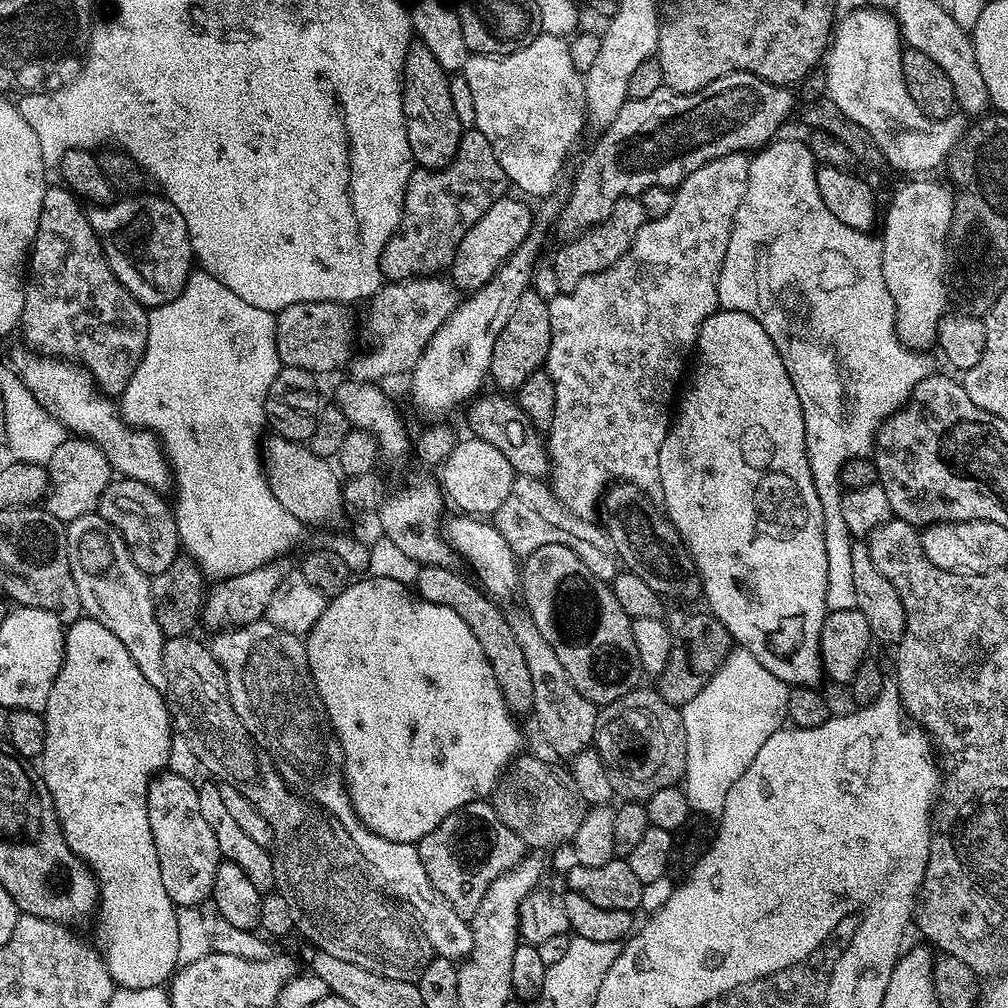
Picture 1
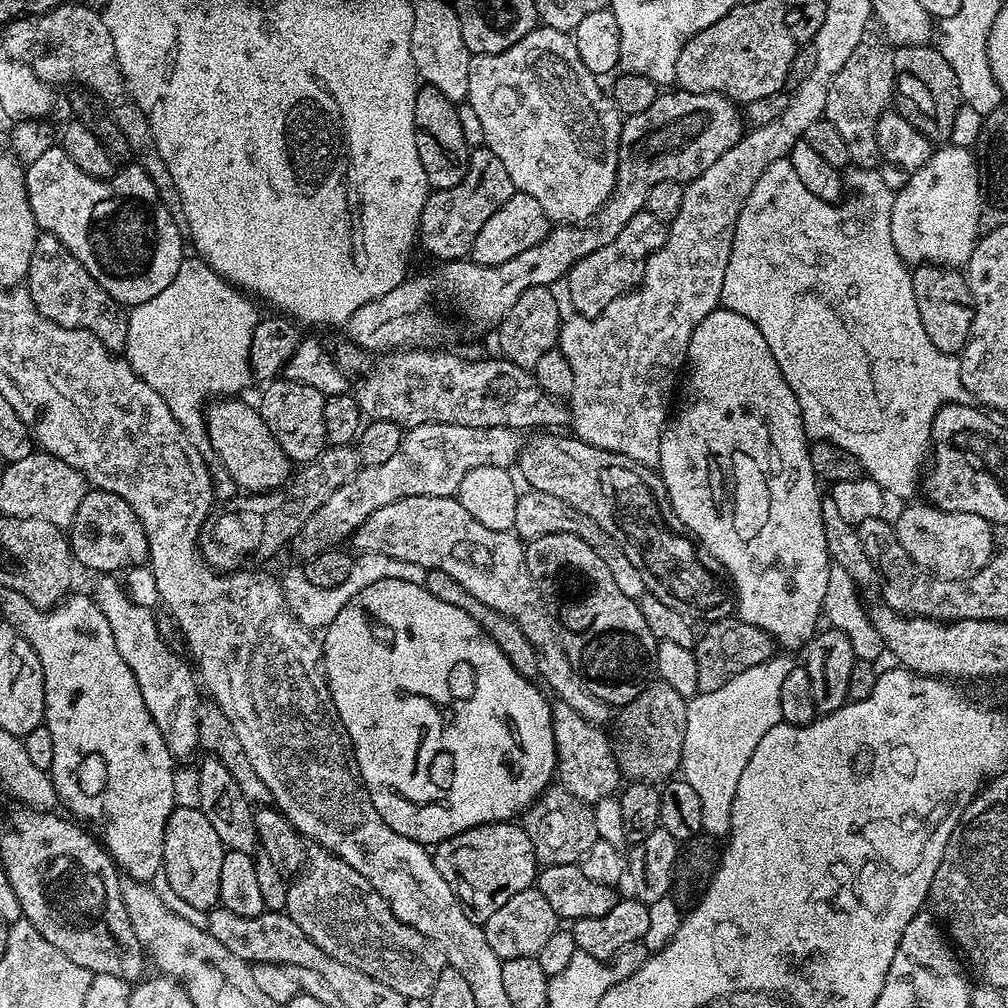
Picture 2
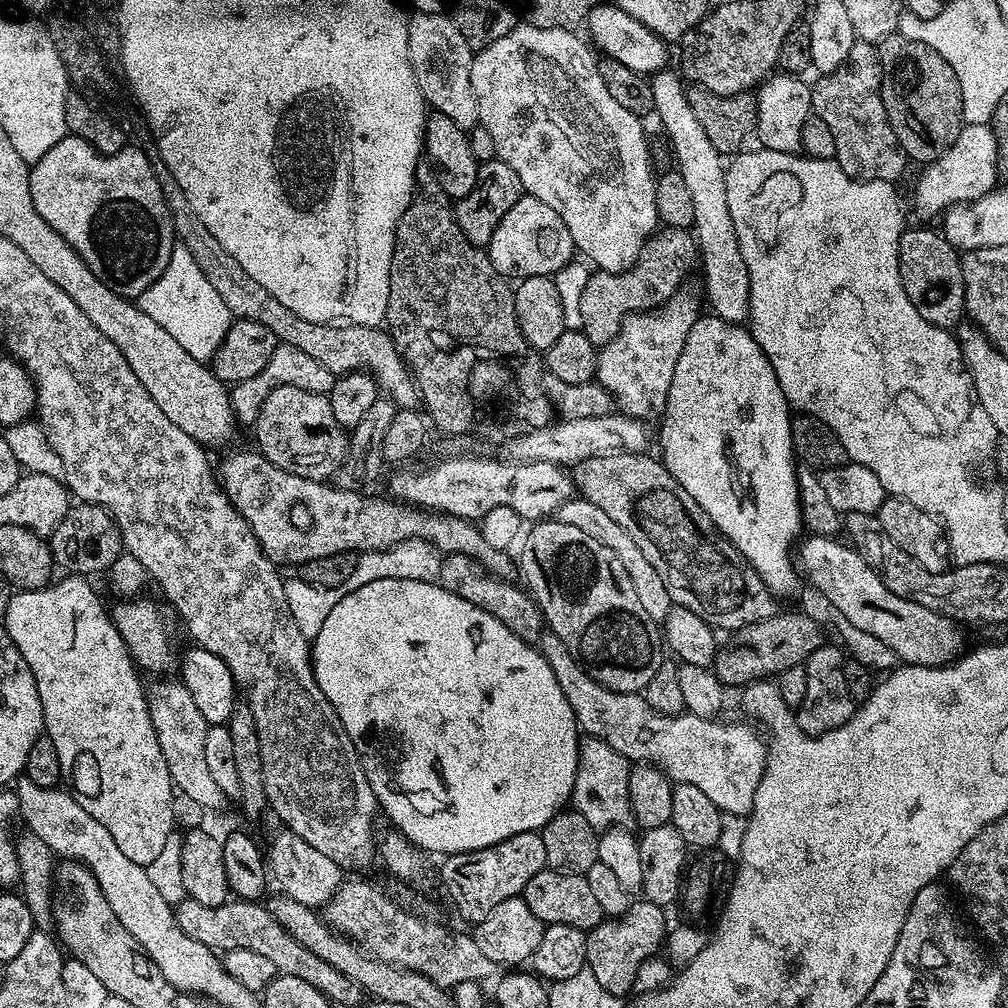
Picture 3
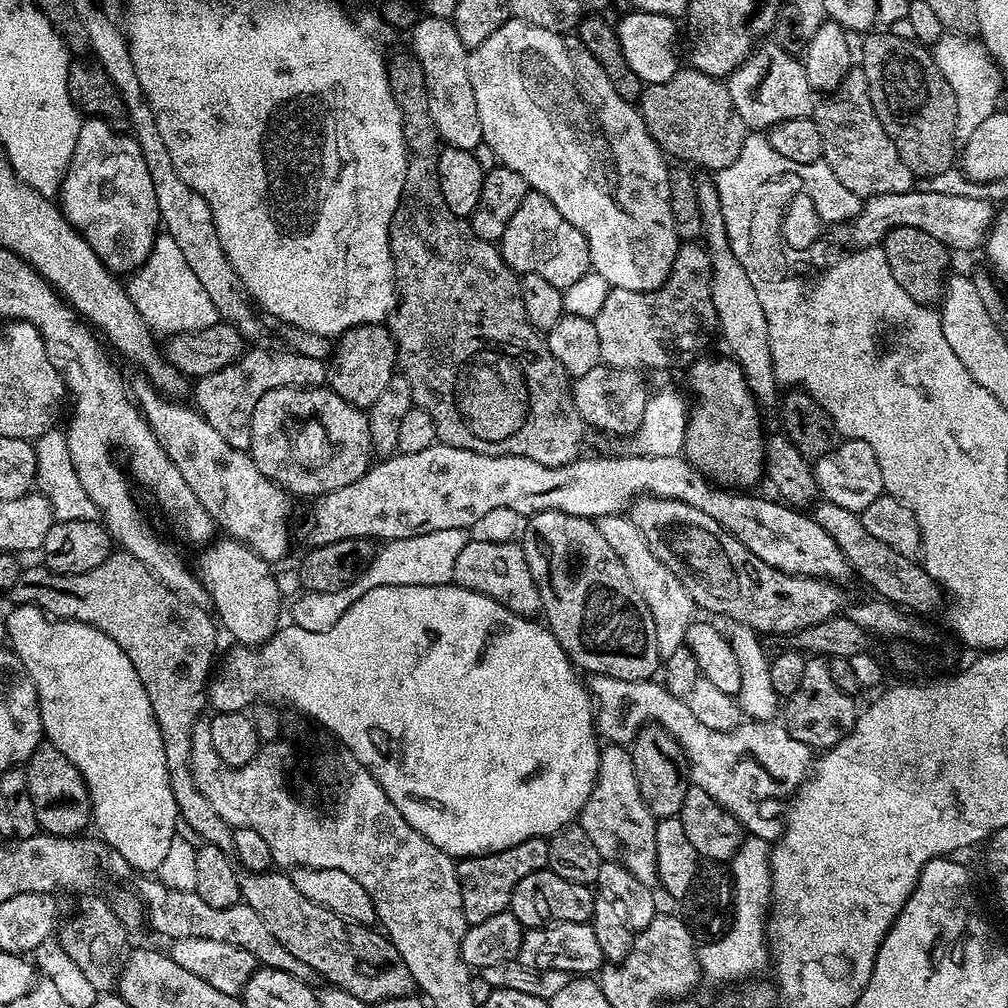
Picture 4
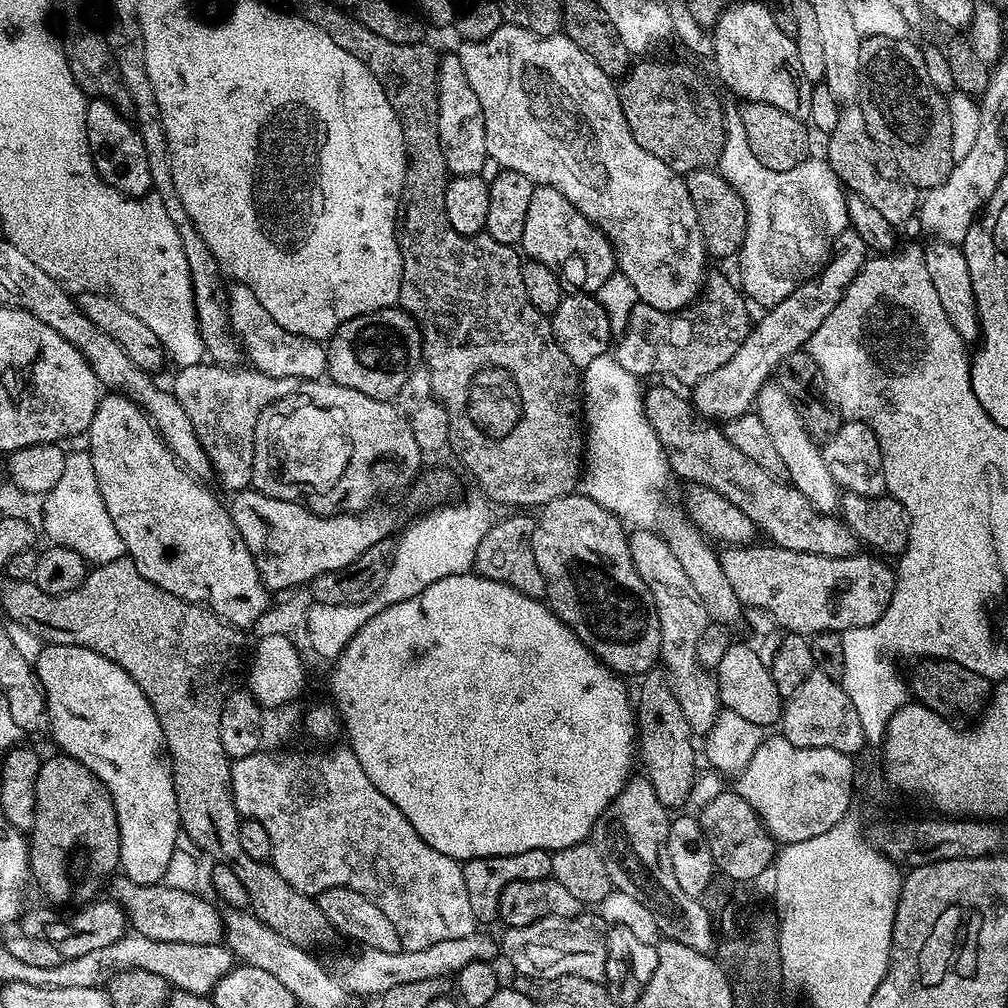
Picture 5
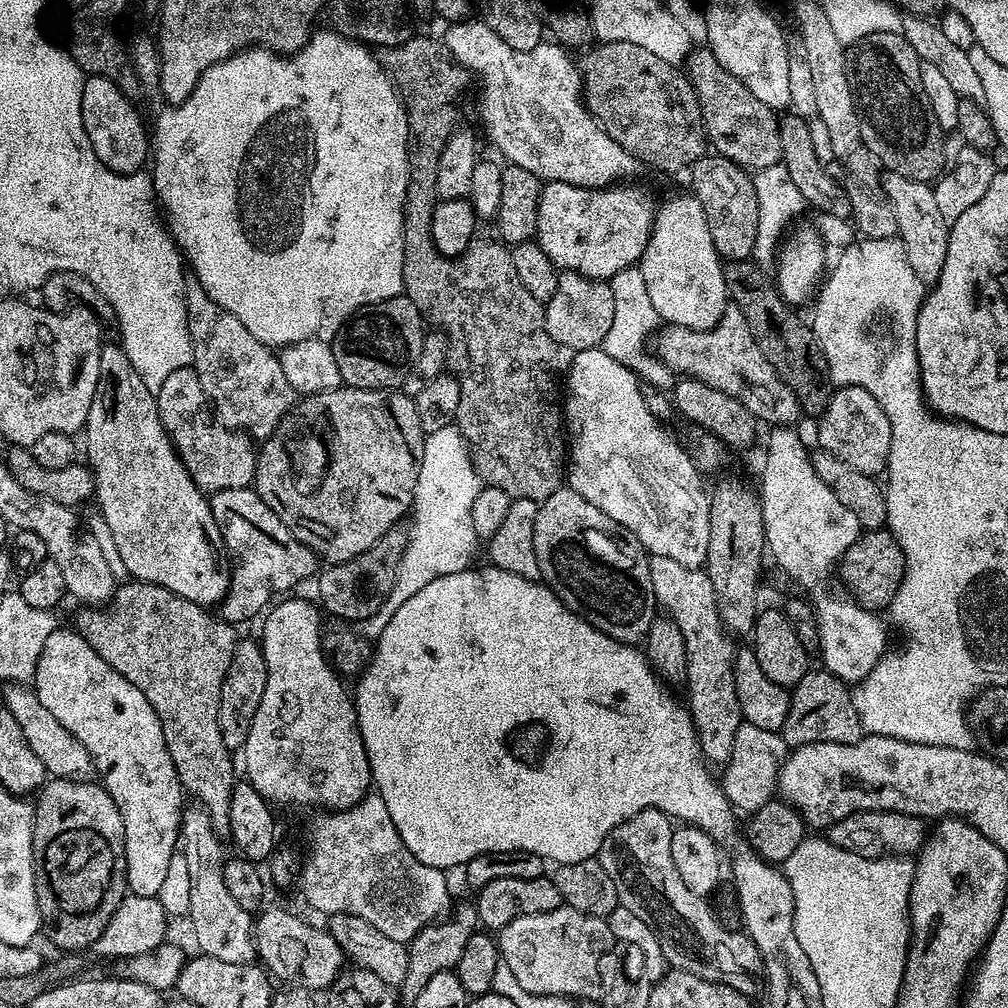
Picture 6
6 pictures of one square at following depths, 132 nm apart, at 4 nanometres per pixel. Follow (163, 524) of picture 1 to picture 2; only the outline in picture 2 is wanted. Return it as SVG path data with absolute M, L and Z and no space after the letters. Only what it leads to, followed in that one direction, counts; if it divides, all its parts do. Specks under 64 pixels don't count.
M92 488L82 498L78 514L70 529L72 554L77 565L89 568L92 574L120 574L123 568L132 568L135 564L144 564L148 558L148 539L146 530L126 502L101 488Z

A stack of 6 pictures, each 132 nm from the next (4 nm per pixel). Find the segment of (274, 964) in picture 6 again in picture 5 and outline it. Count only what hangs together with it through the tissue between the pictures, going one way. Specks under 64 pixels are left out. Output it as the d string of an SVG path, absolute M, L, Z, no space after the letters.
M478 930L466 938L458 938L450 942L434 942L434 946L426 946L422 950L414 952L403 950L383 952L365 947L361 947L359 951L360 953L353 958L351 964L345 966L342 983L353 997L373 996L373 998L379 998L386 990L394 990L394 986L402 986L406 982L420 982L455 974L472 960L495 961L496 952L498 956L498 944L497 941L495 944L484 933L484 930Z

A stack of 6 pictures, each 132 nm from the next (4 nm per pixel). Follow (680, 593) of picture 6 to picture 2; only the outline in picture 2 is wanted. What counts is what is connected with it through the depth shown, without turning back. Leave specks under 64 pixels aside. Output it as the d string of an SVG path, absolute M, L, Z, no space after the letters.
M531 490L521 491L515 507L513 529L516 535L525 542L534 538L542 538L546 534L574 534L578 538L582 538L586 542L586 546L590 546L590 550L594 550L594 554L598 554L598 558L602 558L602 562L606 562L610 574L614 574L614 582L618 582L618 590L622 590L622 594L626 594L626 598L639 602L646 594L642 574L638 574L634 562L630 562L630 558L626 558L622 546L618 546L618 542L614 542L614 538L610 538L610 534L606 534L606 530L602 530L602 526L598 526L598 522L594 522L594 518L586 518L586 514L582 514L578 510L574 510L574 506L562 502L562 498L554 498L554 494L542 494Z

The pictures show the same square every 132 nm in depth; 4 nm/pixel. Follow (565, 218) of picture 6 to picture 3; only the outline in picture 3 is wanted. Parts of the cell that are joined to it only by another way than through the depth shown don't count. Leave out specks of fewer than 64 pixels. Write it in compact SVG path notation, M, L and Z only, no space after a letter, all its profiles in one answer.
M527 194L520 196L518 202L514 202L514 206L510 206L510 210L506 210L502 222L498 222L490 242L486 245L486 251L494 270L498 270L500 275L505 278L513 278L512 276L516 276L515 278L554 277L556 272L573 263L574 260L574 245L570 238L570 230L566 230L566 222L562 222L562 218L558 218L558 213L552 207L546 206L546 202Z

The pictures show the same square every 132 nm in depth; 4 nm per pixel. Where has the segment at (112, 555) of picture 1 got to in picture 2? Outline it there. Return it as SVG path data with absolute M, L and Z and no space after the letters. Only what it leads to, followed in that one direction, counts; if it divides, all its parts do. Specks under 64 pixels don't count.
M100 574L95 580L96 585L90 589L90 595L102 614L106 614L106 622L110 622L114 646L118 646L118 654L122 654L122 662L130 666L134 682L138 682L138 690L142 690L142 702L146 702L146 710L150 710L150 718L164 736L172 757L180 762L187 761L184 759L192 751L197 751L200 742L200 716L196 712L200 700L196 697L198 680L193 669L189 665L188 669L180 661L179 654L172 652L171 646L164 641L151 610L131 600L115 575Z

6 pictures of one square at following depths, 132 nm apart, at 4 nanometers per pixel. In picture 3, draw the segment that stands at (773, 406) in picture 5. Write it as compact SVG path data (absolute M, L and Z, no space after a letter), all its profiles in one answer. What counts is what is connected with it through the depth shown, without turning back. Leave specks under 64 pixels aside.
M668 112L664 116L664 124L668 127L668 132L672 135L672 148L676 151L676 160L678 163L678 171L682 174L682 178L686 178L686 187L690 189L690 195L694 197L694 218L696 219L694 225L694 236L695 239L698 241L698 250L699 253L702 255L702 264L704 260L704 286L708 290L708 304L713 313L719 316L720 319L725 320L728 324L739 324L743 325L745 321L749 319L748 314L748 298L749 298L749 278L748 278L748 271L746 270L746 264L744 259L742 258L742 254L740 254L738 240L735 237L735 230L734 226L731 224L731 216L730 216L730 208L727 206L727 189L724 186L724 179L725 179L725 171L726 171L726 164L720 160L722 159L721 153L717 152L716 148L710 142L710 138L706 134L706 130L702 130L702 126L696 123L695 119L689 118L687 115L679 116L676 112Z

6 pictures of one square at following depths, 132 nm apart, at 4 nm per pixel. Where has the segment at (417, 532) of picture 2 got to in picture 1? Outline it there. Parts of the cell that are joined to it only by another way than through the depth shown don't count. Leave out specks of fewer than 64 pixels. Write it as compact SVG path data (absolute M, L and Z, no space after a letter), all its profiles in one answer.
M453 515L447 517L442 528L442 535L453 553L459 559L461 556L472 567L471 575L475 583L497 602L504 602L507 596L517 595L521 565L518 563L517 556L510 550L510 546L506 546L506 538L498 534L495 523L484 518L477 518L475 515Z

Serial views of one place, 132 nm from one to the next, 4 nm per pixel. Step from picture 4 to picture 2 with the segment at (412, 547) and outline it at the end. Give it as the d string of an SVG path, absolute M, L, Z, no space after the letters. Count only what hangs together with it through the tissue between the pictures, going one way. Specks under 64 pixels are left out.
M361 552L353 559L350 578L346 578L346 582L342 582L342 586L330 586L329 588L314 586L306 578L303 567L297 566L282 576L282 587L284 601L288 603L288 608L297 622L309 630L317 630L316 628L324 630L338 614L338 610L342 610L342 606L346 606L346 602L350 602L350 598L354 598L354 594L358 594L358 590L362 590L374 582L382 582L382 578L398 578L398 582L423 584L427 577L428 569L418 566L414 562L402 562L398 558L377 552Z

